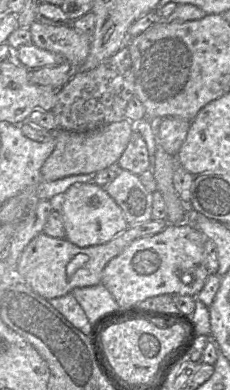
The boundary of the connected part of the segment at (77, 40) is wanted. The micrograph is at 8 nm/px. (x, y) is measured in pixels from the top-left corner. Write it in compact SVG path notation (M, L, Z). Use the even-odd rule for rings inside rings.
M34 21L30 27L32 43L41 49L62 55L66 61L75 65L81 65L90 53L91 36L78 32L71 26L51 26Z

